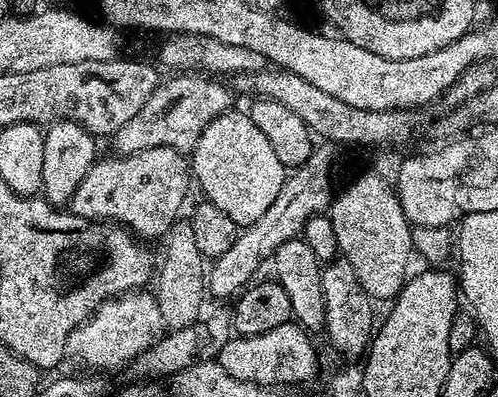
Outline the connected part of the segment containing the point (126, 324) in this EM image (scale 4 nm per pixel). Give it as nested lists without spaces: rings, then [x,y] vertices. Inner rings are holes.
[[[139,288],[129,294],[101,302],[93,314],[75,328],[66,341],[66,358],[75,358],[90,372],[121,371],[140,352],[148,349],[164,333],[157,297]]]

